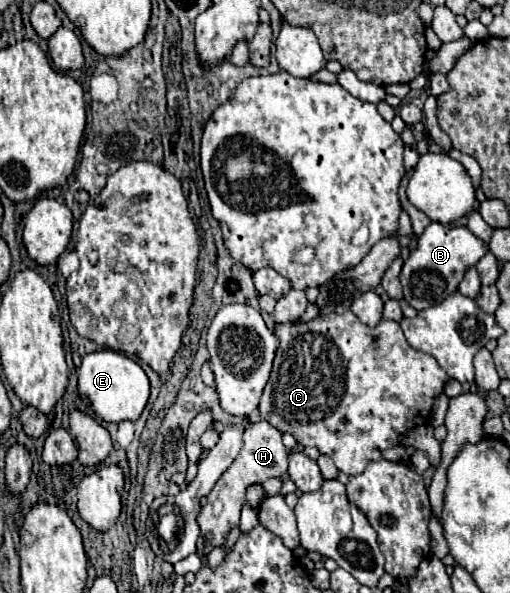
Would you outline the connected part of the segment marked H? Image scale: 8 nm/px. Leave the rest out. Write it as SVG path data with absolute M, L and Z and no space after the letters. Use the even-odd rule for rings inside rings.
M261 420L261 422L255 422L255 424L249 424L245 428L243 442L245 444L243 444L239 456L225 470L225 474L217 480L213 490L207 494L207 504L199 512L197 522L199 522L201 534L199 534L199 540L197 540L197 556L207 556L213 548L225 544L229 530L239 524L239 514L241 514L239 510L245 502L245 490L251 484L265 482L267 478L283 476L287 472L289 452L281 442L281 432L277 428L273 428L269 422Z

